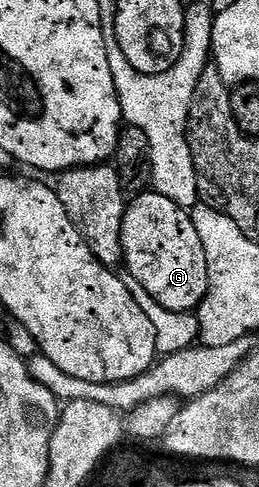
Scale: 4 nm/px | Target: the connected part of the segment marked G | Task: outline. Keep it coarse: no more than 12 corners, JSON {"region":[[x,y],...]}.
{"region":[[152,190],[126,205],[125,272],[165,310],[210,284],[191,212]]}

